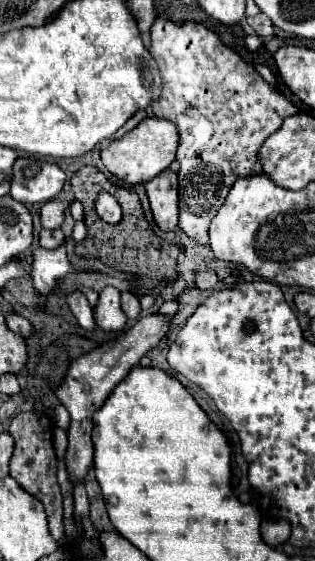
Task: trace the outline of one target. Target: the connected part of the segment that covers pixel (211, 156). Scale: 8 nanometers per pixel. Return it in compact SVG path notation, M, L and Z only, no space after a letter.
M156 18L150 30L150 54L158 62L162 74L162 98L154 102L152 114L156 118L166 118L180 128L180 146L178 146L178 184L180 184L180 228L182 232L198 244L208 244L208 226L214 214L220 210L224 198L238 178L262 174L258 162L258 146L268 138L284 118L298 112L280 92L276 92L254 66L246 64L232 48L220 42L220 38L198 22L190 26L174 24L166 18Z

